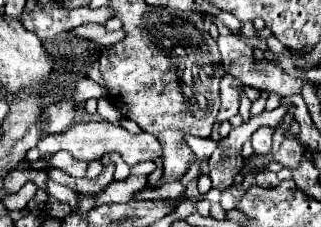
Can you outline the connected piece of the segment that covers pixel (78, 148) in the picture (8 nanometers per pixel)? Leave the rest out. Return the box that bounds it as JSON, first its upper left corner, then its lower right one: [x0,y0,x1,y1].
[27,121,161,165]

